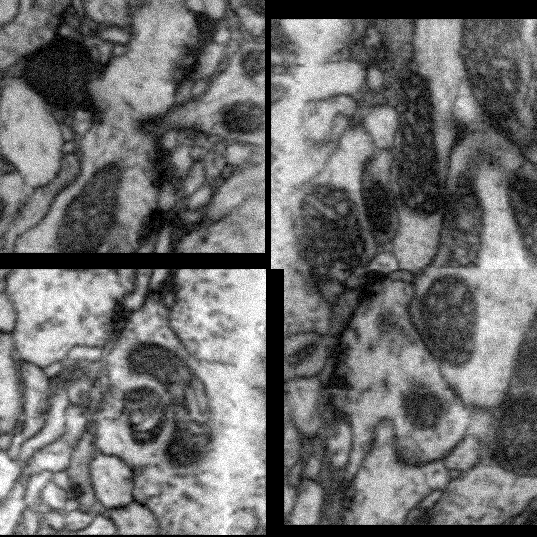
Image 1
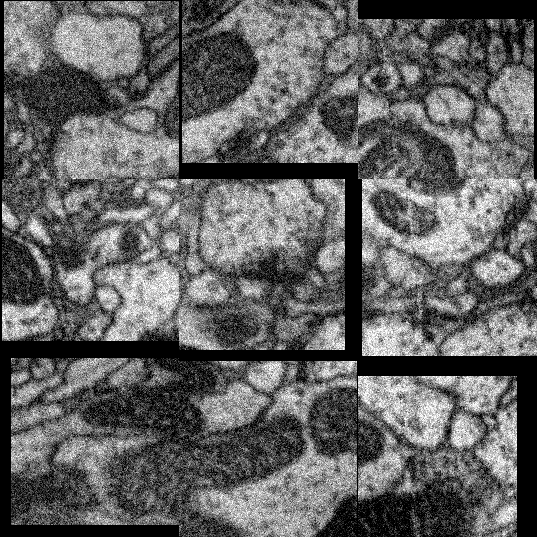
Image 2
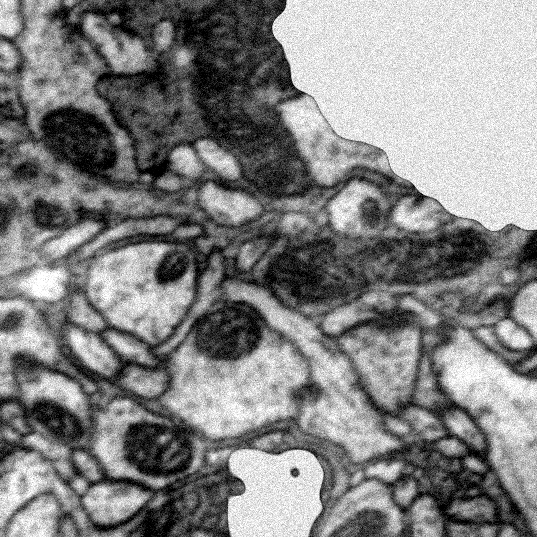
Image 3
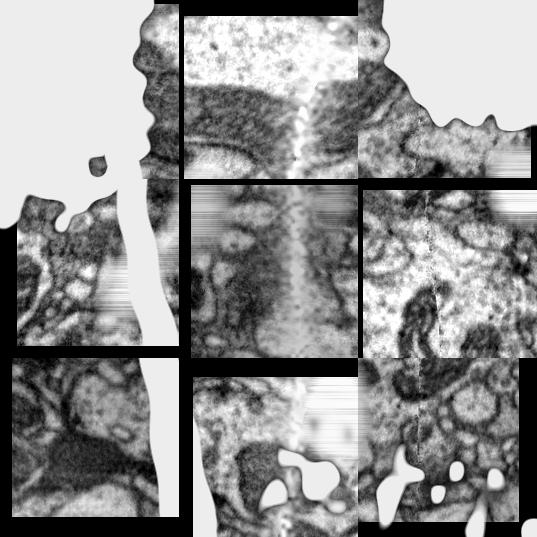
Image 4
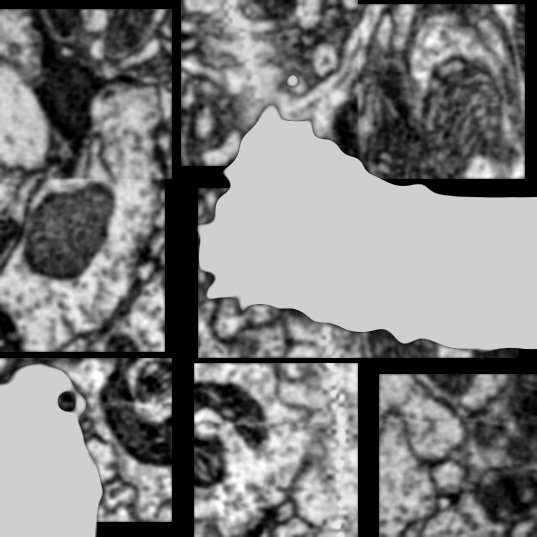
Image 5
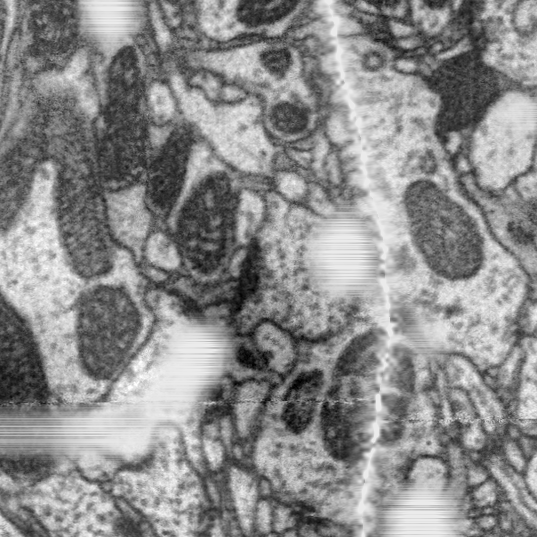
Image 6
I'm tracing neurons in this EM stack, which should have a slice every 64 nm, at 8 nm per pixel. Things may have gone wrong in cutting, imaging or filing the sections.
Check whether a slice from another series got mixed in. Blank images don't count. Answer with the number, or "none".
3

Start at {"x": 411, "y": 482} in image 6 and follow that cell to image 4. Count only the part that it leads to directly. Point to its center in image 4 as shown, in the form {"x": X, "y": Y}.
{"x": 474, "y": 404}

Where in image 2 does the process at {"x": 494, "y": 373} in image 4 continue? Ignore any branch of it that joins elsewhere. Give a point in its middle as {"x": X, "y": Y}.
{"x": 489, "y": 124}

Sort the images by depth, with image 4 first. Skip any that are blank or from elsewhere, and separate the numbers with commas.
4, 5, 2, 6, 1

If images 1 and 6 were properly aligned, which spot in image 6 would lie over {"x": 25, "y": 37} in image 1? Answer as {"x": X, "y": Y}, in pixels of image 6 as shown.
{"x": 504, "y": 53}

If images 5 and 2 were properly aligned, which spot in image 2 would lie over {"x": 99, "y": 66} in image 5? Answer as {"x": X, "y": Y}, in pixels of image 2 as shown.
{"x": 37, "y": 131}

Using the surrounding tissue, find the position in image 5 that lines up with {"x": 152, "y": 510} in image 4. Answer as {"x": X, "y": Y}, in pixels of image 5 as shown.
{"x": 18, "y": 170}

